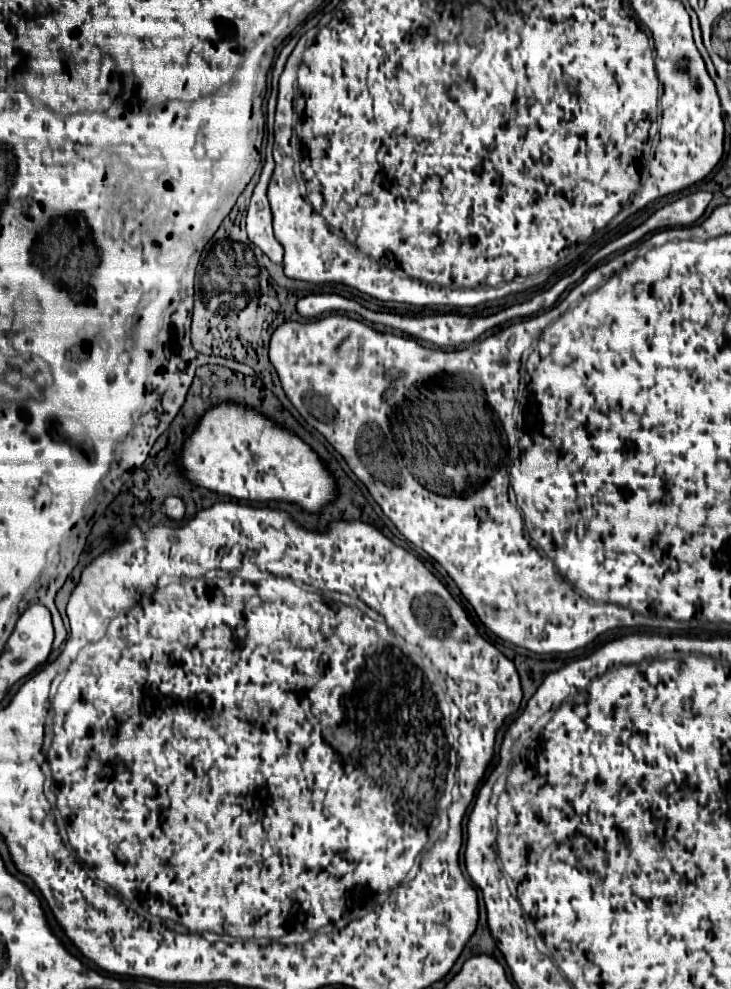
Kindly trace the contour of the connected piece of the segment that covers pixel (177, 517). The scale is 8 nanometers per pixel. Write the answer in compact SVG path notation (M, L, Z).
M168 496L166 502L164 502L164 512L168 516L168 520L172 522L180 522L184 518L184 502L180 498L174 498L174 496Z

